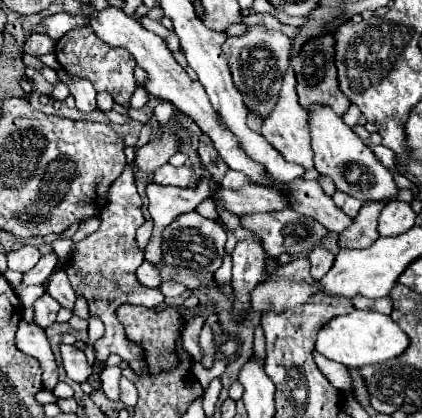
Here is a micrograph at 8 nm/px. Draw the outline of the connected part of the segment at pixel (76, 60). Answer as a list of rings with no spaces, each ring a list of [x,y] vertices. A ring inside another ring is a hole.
[[[79,26],[69,30],[57,44],[55,44],[55,56],[59,60],[59,64],[63,66],[63,70],[67,70],[69,74],[77,74],[83,76],[87,80],[91,80],[91,84],[95,86],[97,92],[105,90],[113,96],[113,100],[125,108],[129,108],[129,98],[135,92],[135,80],[133,80],[133,68],[135,68],[135,60],[131,58],[131,54],[127,50],[121,48],[109,48],[105,42],[101,42],[95,32],[89,26]]]

